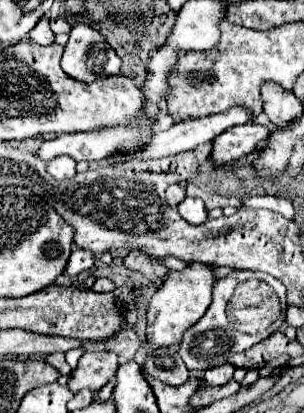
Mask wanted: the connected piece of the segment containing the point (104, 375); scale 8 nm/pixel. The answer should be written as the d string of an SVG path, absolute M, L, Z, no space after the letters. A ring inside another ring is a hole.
M109 350L85 352L79 360L79 366L71 372L67 388L73 394L77 394L83 388L91 392L99 392L115 376L117 366L119 366L119 358Z

